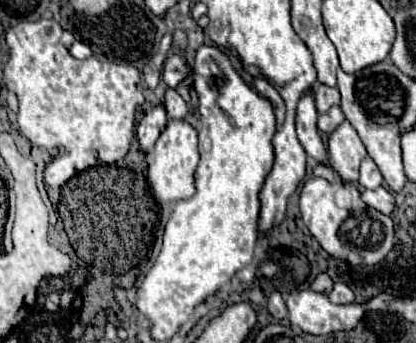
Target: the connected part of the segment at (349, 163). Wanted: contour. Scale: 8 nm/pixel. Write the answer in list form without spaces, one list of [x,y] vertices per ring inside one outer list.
[[[343,121],[329,137],[329,155],[333,161],[333,169],[341,175],[347,183],[357,183],[359,177],[359,163],[367,157],[367,151],[351,127],[351,123]]]

